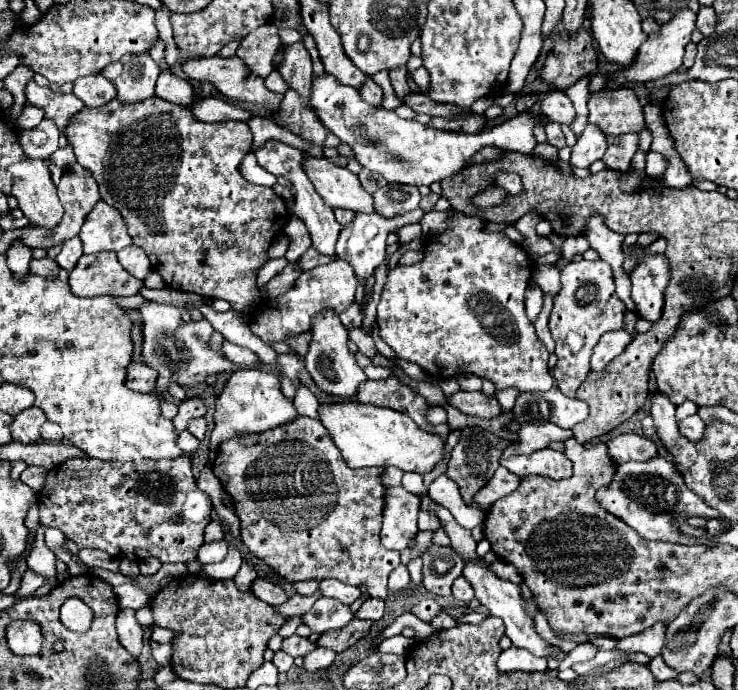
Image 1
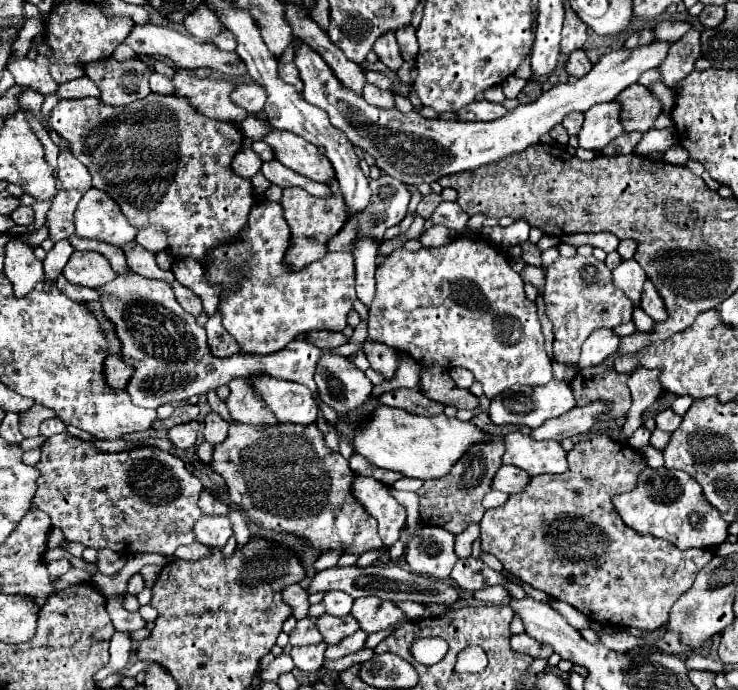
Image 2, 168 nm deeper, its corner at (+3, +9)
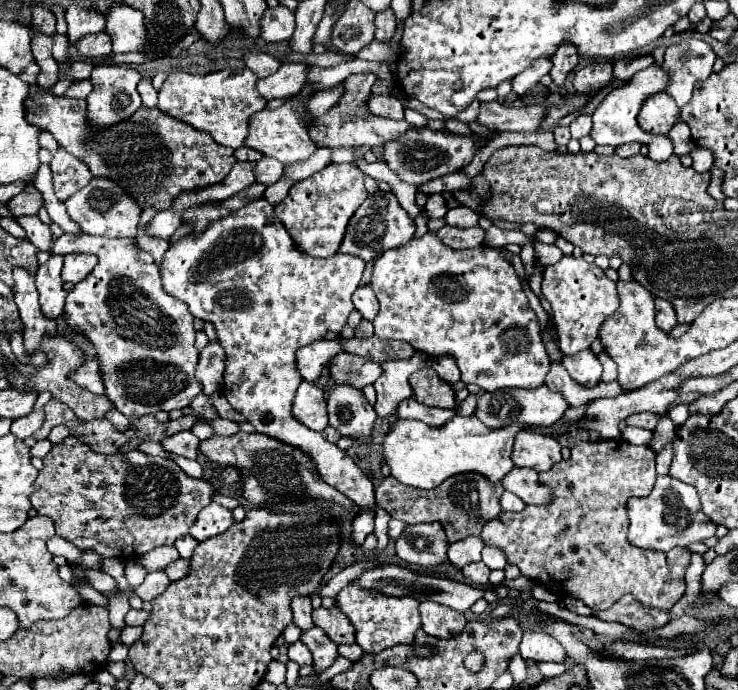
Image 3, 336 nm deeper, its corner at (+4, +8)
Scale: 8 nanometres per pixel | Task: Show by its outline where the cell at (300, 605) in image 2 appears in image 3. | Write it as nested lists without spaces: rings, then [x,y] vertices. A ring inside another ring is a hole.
[[[297,596],[291,602],[293,608],[293,622],[301,628],[301,630],[309,630],[313,628],[313,618],[311,618],[311,598],[309,596]]]

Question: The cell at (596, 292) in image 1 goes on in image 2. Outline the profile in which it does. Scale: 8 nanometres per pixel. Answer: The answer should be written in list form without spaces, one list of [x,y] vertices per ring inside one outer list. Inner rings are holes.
[[[558,257],[546,269],[546,315],[554,325],[554,361],[578,369],[580,347],[598,327],[618,327],[632,319],[632,301],[612,283],[606,263],[596,257]]]

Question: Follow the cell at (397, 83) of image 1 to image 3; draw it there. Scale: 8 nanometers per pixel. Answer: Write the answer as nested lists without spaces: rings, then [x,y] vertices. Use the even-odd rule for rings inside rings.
[[[387,8],[387,10],[377,12],[377,16],[375,16],[375,26],[377,26],[375,40],[379,40],[379,42],[389,42],[391,36],[395,34],[395,26],[397,26],[397,20],[395,20],[393,10]]]

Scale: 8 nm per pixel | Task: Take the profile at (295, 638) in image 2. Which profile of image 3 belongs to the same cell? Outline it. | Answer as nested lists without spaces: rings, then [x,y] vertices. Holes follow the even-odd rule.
[[[317,626],[311,628],[311,630],[305,630],[301,634],[301,642],[313,652],[313,660],[315,660],[313,662],[313,672],[315,674],[321,674],[323,670],[327,670],[335,662],[335,658],[339,656],[337,644]]]

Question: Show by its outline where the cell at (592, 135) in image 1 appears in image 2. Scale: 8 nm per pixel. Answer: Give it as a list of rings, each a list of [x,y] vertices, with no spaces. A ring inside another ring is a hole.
[[[614,101],[594,105],[584,115],[586,119],[578,133],[578,147],[582,149],[600,151],[624,131],[620,125],[620,105]]]

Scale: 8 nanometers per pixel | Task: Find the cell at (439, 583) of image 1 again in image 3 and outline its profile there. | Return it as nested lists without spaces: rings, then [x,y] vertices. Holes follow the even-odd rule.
[[[439,522],[407,524],[395,542],[397,556],[417,568],[437,568],[447,562],[447,536]]]

